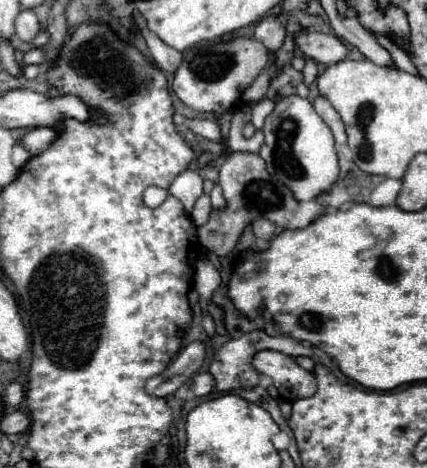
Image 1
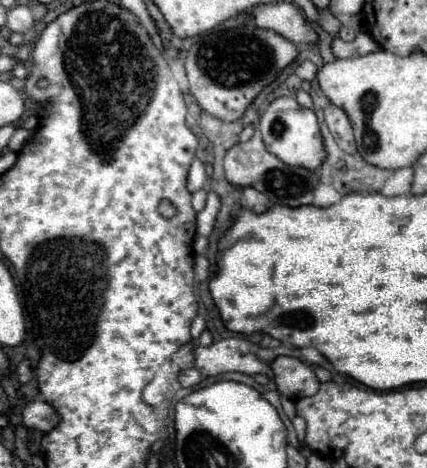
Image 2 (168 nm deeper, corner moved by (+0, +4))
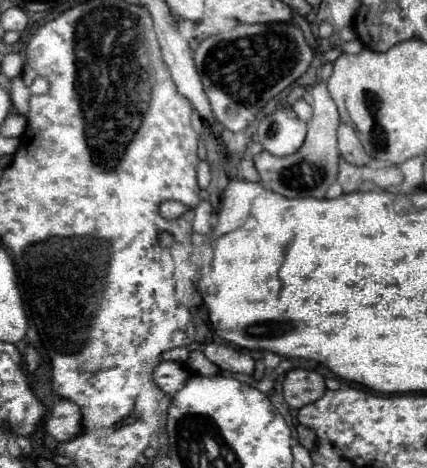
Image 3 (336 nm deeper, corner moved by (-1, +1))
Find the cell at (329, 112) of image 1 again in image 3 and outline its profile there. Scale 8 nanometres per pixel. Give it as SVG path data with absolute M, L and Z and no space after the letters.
M340 122L338 126L338 148L340 148L340 154L346 162L350 164L356 164L356 166L362 166L370 160L370 156L366 156L354 128L350 128L348 124Z

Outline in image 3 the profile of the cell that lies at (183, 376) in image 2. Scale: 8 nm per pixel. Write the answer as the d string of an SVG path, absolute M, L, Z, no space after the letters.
M162 362L154 370L156 384L168 394L176 394L186 384L188 378L190 378L190 370L180 362Z

